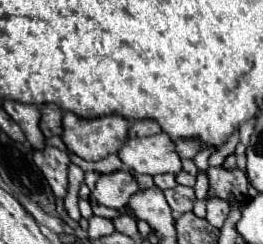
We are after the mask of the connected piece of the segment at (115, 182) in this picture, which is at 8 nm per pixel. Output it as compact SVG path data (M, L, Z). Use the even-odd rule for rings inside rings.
M119 170L113 174L103 174L97 180L97 186L91 190L89 202L101 204L101 206L107 206L113 210L121 210L121 208L125 208L129 196L135 192L139 192L135 178L129 172Z

